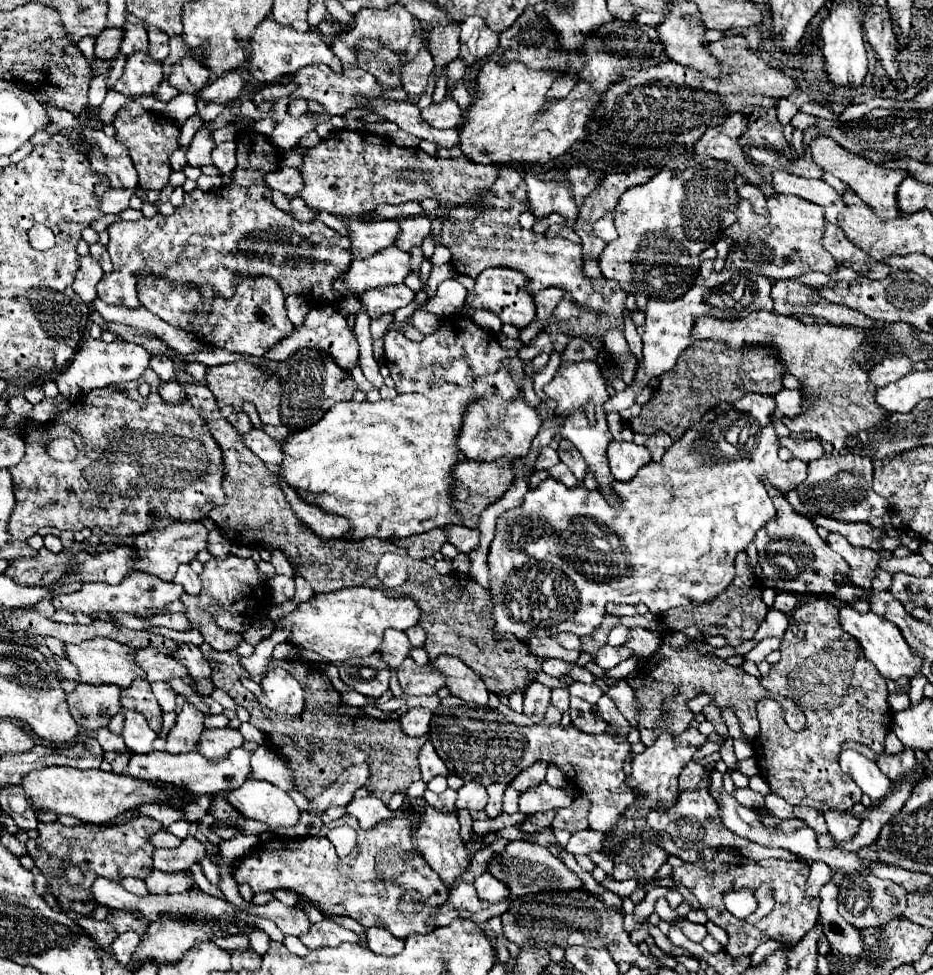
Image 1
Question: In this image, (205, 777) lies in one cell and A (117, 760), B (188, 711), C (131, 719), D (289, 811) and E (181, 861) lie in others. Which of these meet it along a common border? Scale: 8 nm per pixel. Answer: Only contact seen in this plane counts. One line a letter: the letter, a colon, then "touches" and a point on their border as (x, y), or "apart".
A: touches (128, 763)
B: touches (179, 753)
C: touches (142, 753)
D: touches (239, 786)
E: apart

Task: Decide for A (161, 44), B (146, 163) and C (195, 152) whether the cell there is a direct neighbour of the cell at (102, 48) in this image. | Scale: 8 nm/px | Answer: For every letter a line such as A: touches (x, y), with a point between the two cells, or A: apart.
A: apart
B: apart
C: apart

